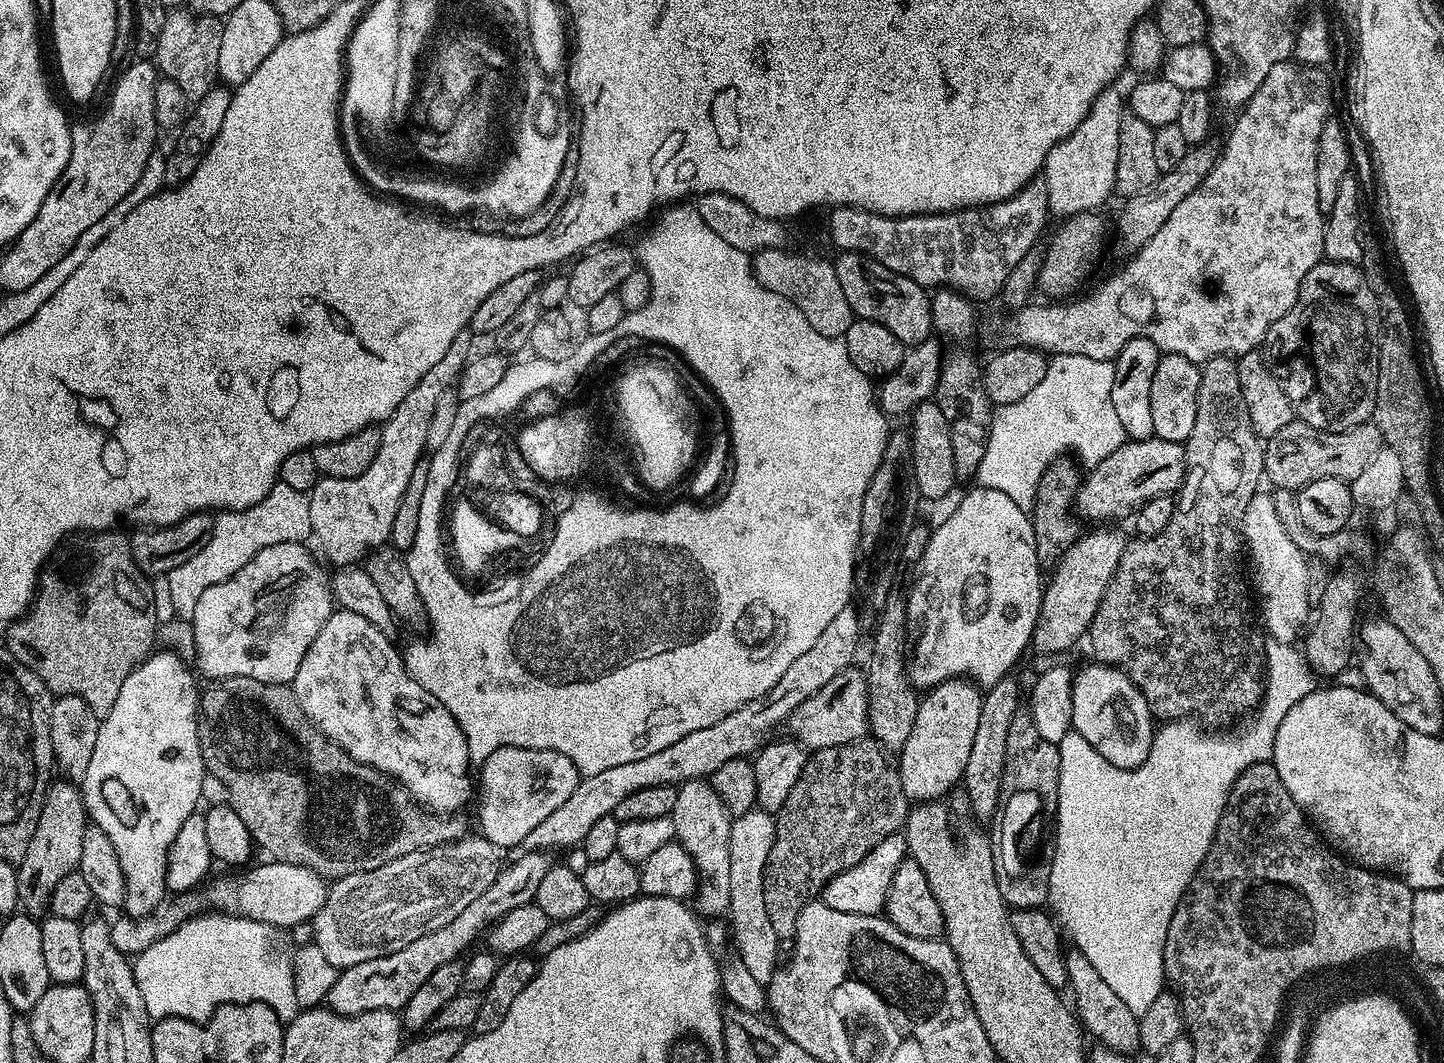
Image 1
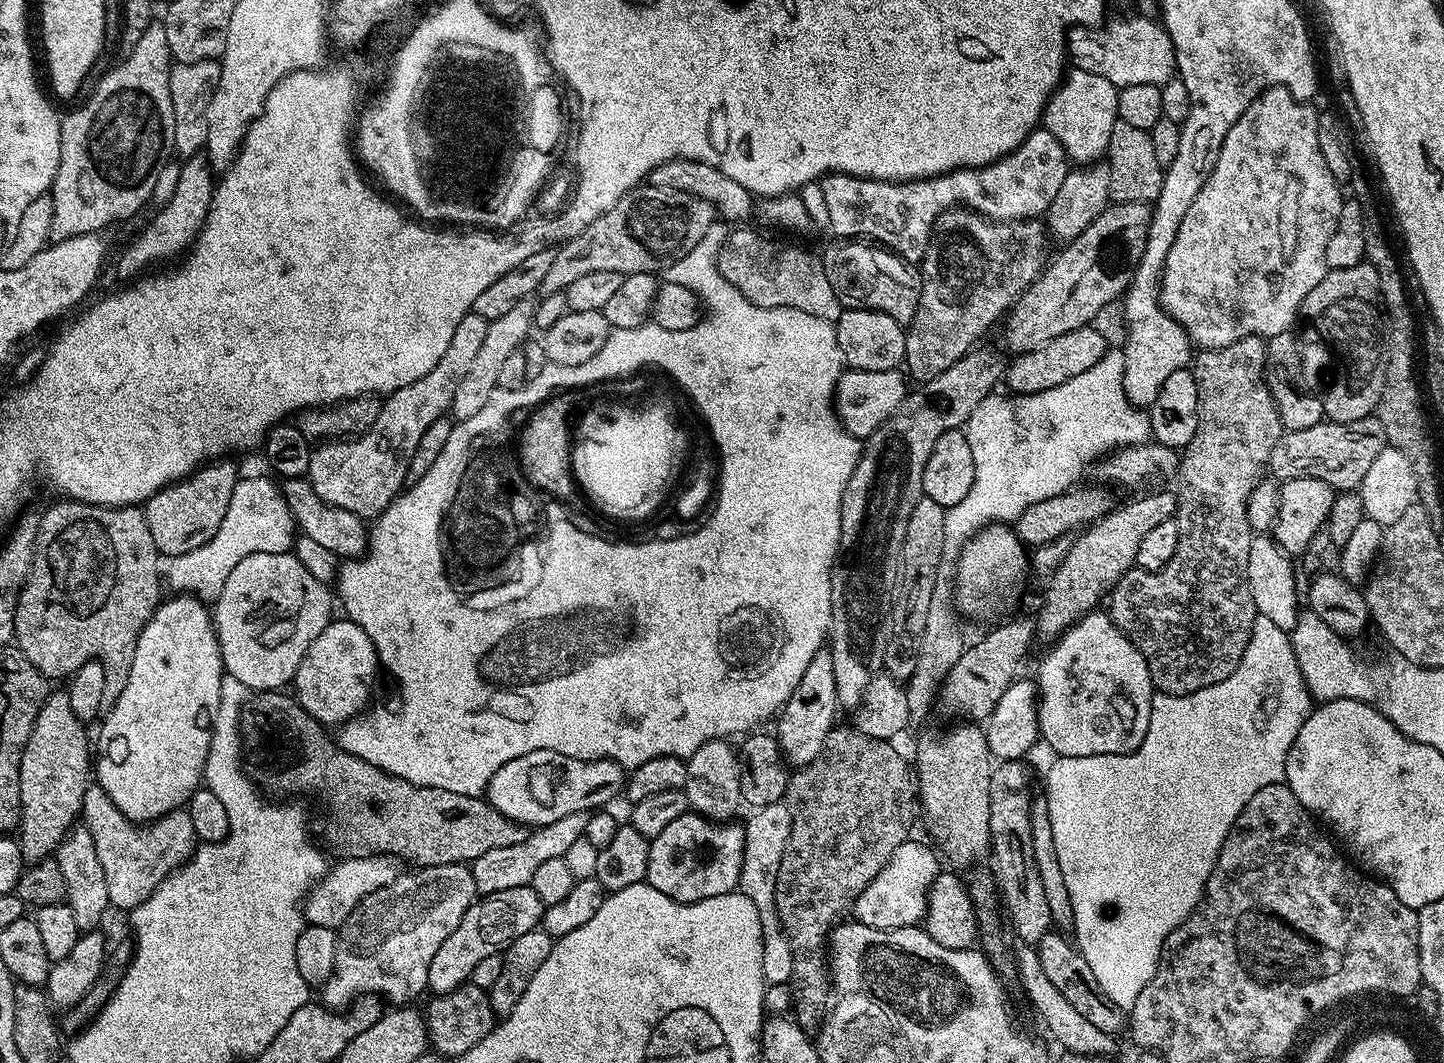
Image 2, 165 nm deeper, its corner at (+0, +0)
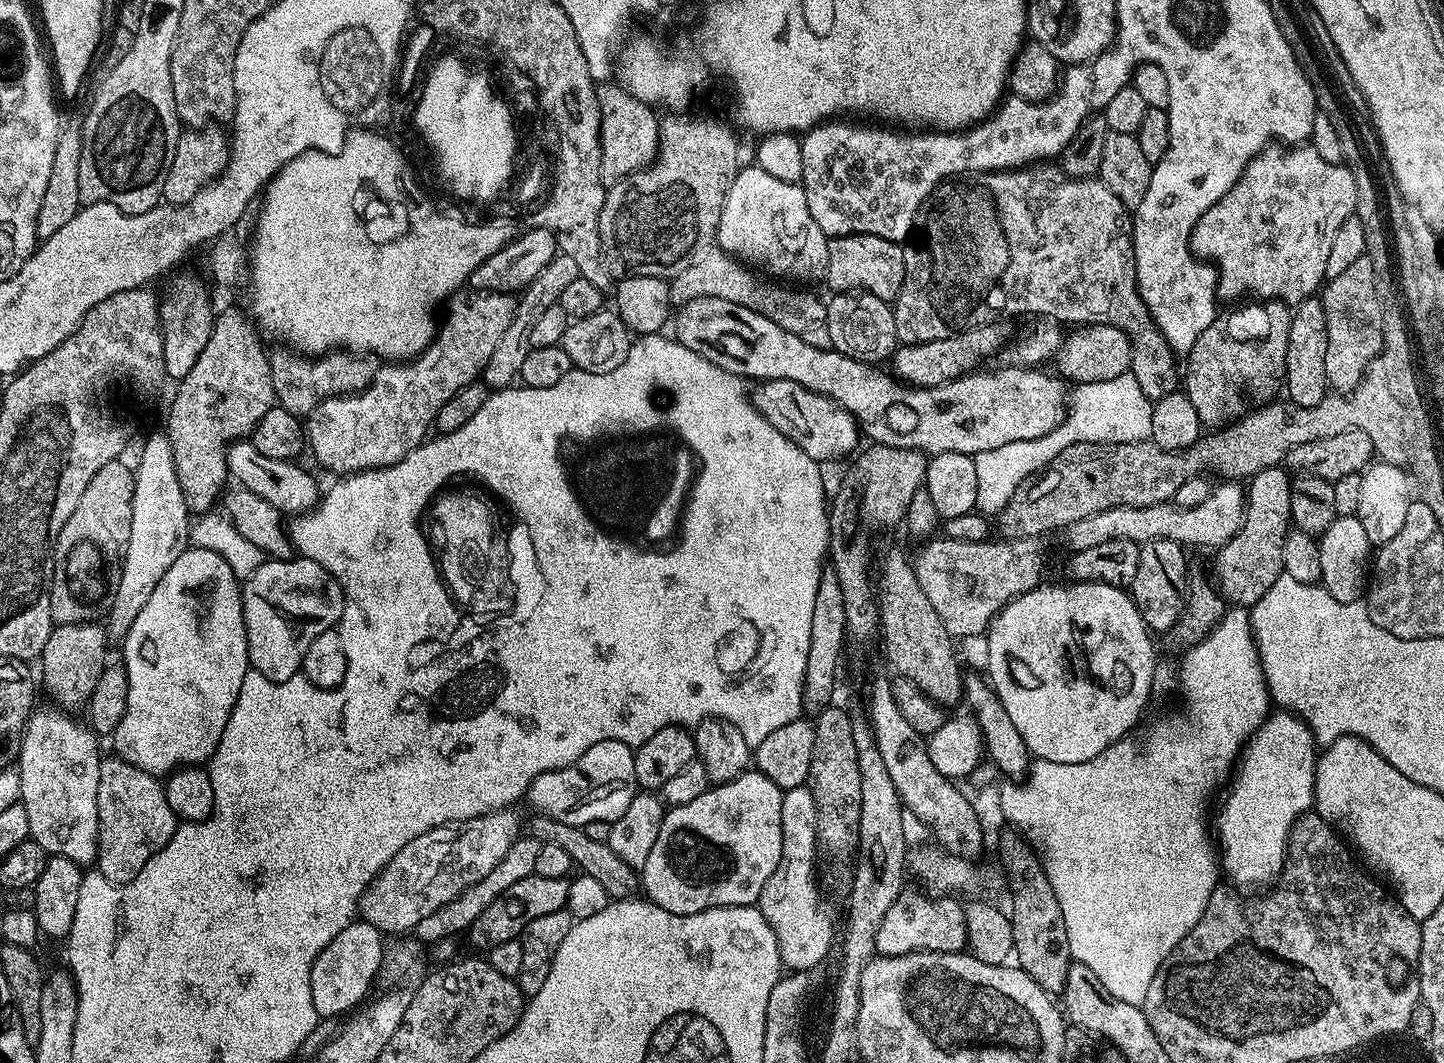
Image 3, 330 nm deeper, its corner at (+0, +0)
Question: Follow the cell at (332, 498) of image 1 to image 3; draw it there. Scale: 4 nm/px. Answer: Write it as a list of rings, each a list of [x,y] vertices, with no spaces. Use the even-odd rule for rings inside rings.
[[[461,290],[447,301],[448,317],[443,317],[437,334],[425,352],[403,362],[388,362],[377,367],[374,378],[366,390],[355,392],[353,396],[326,398],[306,417],[306,444],[310,456],[317,460],[328,472],[336,474],[355,474],[368,472],[372,468],[385,468],[397,464],[406,454],[413,452],[419,444],[429,439],[430,429],[435,425],[438,410],[462,390],[462,386],[477,383],[483,377],[484,368],[490,356],[498,347],[515,316],[518,300],[506,292],[478,292]]]

